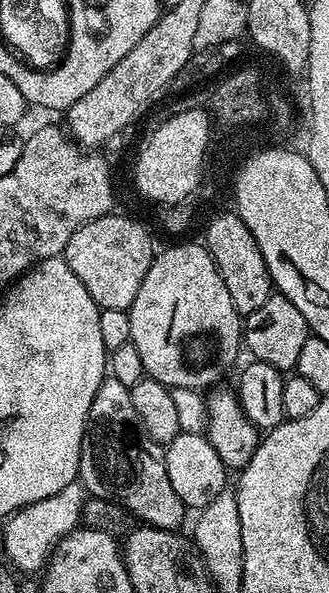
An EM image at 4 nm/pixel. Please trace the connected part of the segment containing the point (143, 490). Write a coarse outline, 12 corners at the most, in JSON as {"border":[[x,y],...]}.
{"border":[[103,379],[78,479],[93,498],[173,531],[188,508],[130,389]]}

